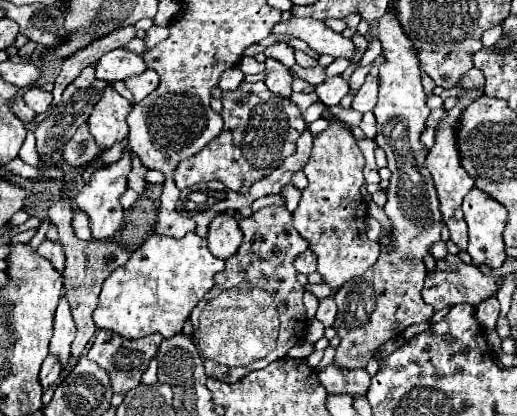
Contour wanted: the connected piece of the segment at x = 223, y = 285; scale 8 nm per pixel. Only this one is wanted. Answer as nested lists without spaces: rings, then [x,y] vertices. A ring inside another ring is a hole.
[[[284,205],[262,207],[260,211],[242,219],[240,229],[243,233],[242,245],[236,255],[226,260],[224,271],[216,273],[216,285],[206,297],[216,297],[216,293],[224,293],[224,289],[232,289],[232,285],[260,285],[264,293],[272,293],[276,313],[280,313],[280,337],[276,337],[272,357],[264,357],[264,361],[276,361],[282,359],[290,347],[302,341],[308,327],[306,309],[302,303],[304,287],[296,281],[296,269],[292,267],[294,257],[308,249],[308,241],[302,239],[292,227],[292,215]]]

